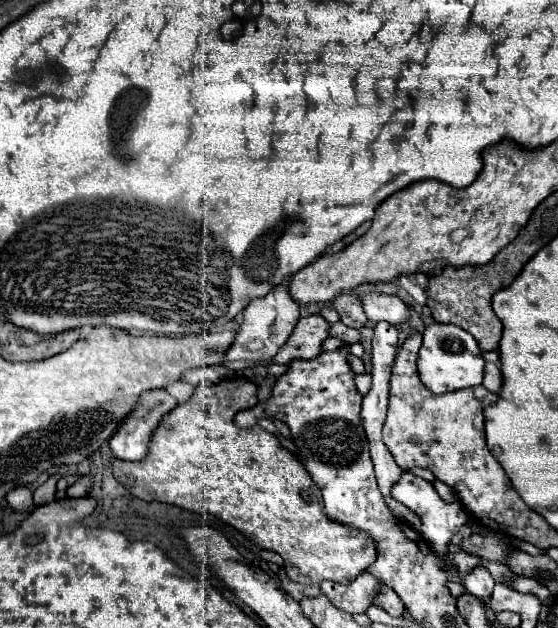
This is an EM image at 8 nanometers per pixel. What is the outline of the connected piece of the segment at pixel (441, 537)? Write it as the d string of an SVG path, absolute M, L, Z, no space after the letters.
M403 472L401 480L393 486L393 498L399 500L401 504L405 504L409 510L413 510L413 512L421 518L421 522L423 522L423 528L421 528L423 538L429 542L429 546L431 546L431 550L435 552L435 556L439 556L439 558L443 558L443 560L447 562L449 556L451 556L451 552L449 552L449 548L447 548L447 546L449 546L449 540L459 532L459 528L461 528L461 526L467 522L467 518L469 518L469 514L467 514L467 510L463 508L463 504L461 504L461 502L445 504L445 502L439 498L439 494L437 494L437 490L433 488L431 482L419 478L419 476L413 476L411 472Z

